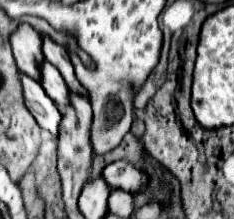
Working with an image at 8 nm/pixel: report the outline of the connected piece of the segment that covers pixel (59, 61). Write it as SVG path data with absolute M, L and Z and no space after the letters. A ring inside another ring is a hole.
M39 34L39 36L41 36L41 42L43 42L43 56L45 56L45 60L49 60L49 62L61 72L63 80L67 80L67 86L69 86L73 92L87 96L85 88L79 84L79 80L77 80L77 76L75 76L75 72L73 72L73 66L71 66L71 60L69 60L65 48L59 46L57 42L53 42L47 34Z

